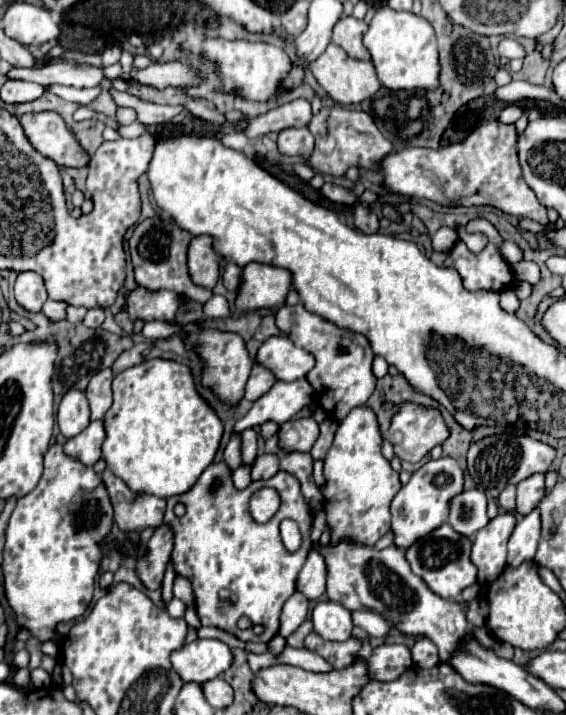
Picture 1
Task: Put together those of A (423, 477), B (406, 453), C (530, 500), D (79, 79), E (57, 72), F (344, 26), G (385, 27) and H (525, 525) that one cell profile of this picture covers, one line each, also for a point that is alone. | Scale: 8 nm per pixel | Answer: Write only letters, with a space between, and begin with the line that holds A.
A
B
C
D E
F
G
H

